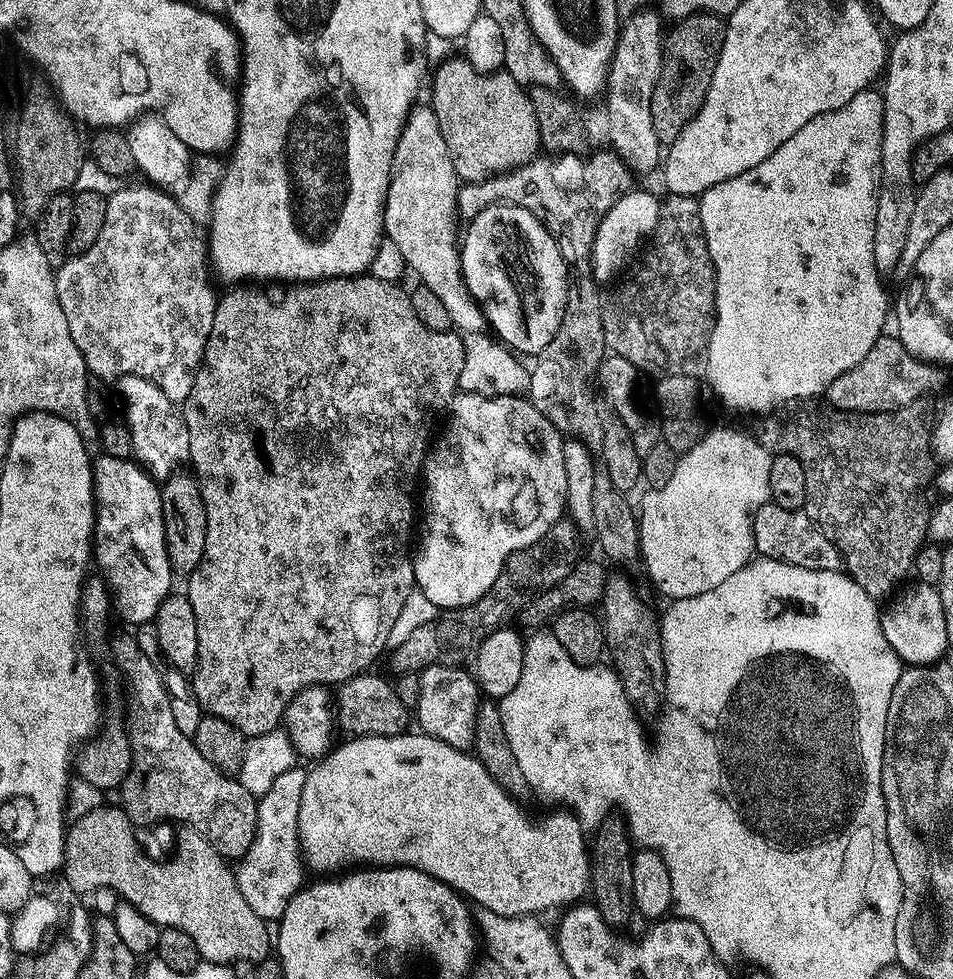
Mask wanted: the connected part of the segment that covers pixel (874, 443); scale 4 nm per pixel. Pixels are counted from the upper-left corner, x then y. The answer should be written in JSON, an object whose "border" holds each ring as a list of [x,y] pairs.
{"border":[[[804,402],[793,412],[780,412],[768,414],[763,417],[764,420],[760,424],[760,433],[758,439],[760,445],[768,449],[773,454],[790,454],[794,458],[798,458],[798,462],[802,462],[802,470],[806,470],[806,502],[803,511],[807,514],[817,528],[822,530],[822,534],[826,534],[826,538],[830,538],[836,544],[836,551],[841,556],[843,565],[847,573],[856,580],[868,596],[873,598],[887,597],[891,595],[904,581],[902,581],[913,569],[913,564],[908,560],[908,552],[919,552],[926,543],[928,535],[928,524],[932,521],[932,508],[924,505],[922,501],[916,500],[920,488],[924,488],[928,483],[930,485],[934,480],[934,472],[928,468],[924,468],[924,455],[930,452],[930,432],[924,429],[924,420],[912,408],[900,408],[896,412],[843,412],[834,407],[829,407],[827,403],[821,402]]]}

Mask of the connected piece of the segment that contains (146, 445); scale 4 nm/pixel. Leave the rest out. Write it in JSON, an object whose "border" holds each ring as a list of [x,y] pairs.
{"border":[[[124,375],[117,380],[116,387],[126,408],[124,420],[131,432],[133,459],[154,480],[164,482],[171,479],[179,471],[178,466],[189,461],[190,436],[181,411],[175,401],[148,379],[138,378],[137,375]]]}

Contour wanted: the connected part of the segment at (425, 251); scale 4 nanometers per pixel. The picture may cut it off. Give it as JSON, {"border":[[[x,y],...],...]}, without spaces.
{"border":[[[417,107],[409,115],[400,140],[396,144],[396,153],[392,159],[392,180],[388,183],[388,196],[384,199],[384,231],[387,239],[398,244],[407,267],[416,271],[416,280],[425,284],[434,295],[446,305],[453,325],[461,333],[479,332],[485,327],[486,320],[482,309],[472,296],[460,271],[460,244],[456,220],[458,211],[456,199],[460,194],[461,179],[454,170],[454,162],[450,158],[450,150],[446,150],[446,138],[438,126],[438,118],[431,107]]]}

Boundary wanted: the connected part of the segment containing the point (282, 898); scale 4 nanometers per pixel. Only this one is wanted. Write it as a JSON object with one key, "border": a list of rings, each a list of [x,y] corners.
{"border":[[[303,767],[291,768],[270,786],[266,794],[259,797],[254,842],[234,868],[239,895],[249,903],[250,910],[266,922],[278,922],[290,900],[302,890],[306,882],[300,855],[298,811],[307,776]]]}

